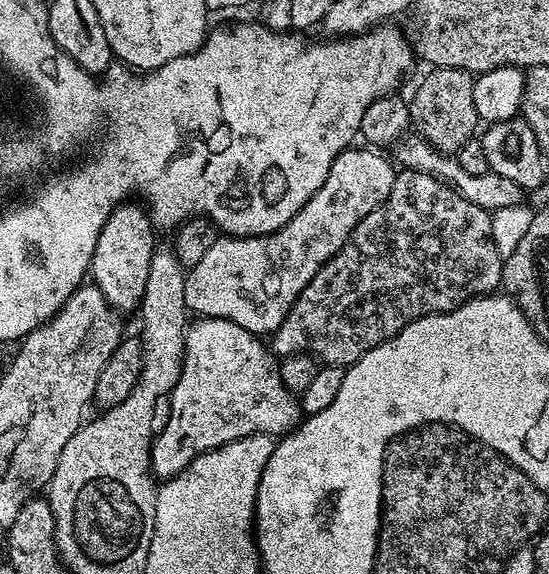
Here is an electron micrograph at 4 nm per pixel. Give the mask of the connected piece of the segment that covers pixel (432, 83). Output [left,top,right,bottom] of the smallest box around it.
[409,68,481,154]

